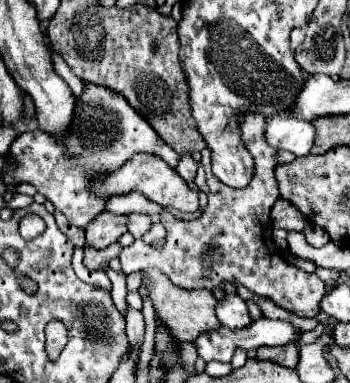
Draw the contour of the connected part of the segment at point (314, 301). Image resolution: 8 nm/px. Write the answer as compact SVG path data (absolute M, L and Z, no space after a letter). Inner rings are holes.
M245 112L239 118L241 140L255 160L255 174L251 182L243 190L225 186L211 174L211 150L201 150L201 164L207 170L209 186L205 210L195 220L161 218L161 224L167 230L165 244L161 248L151 248L143 240L135 240L129 248L123 248L119 260L125 274L157 268L175 286L185 290L211 290L227 280L233 284L243 284L255 296L273 300L279 308L285 308L299 318L317 316L319 302L325 296L325 284L317 278L317 274L303 272L289 264L271 240L271 208L279 198L279 188L275 180L275 150L265 146L263 138L265 124L265 116L255 112Z

